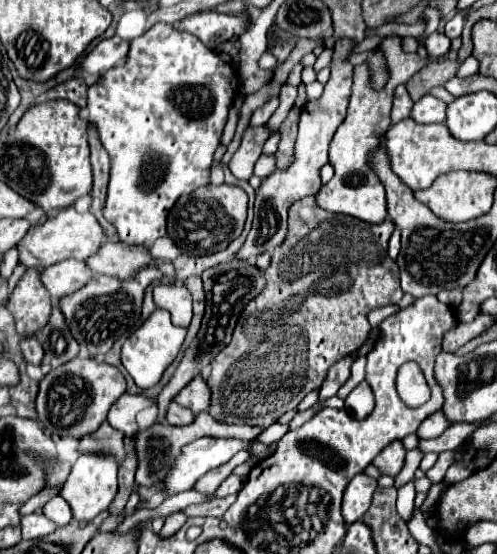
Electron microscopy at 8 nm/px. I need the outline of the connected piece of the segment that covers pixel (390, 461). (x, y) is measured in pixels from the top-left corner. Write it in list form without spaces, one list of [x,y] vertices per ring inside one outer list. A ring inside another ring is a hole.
[[[393,441],[391,445],[387,445],[387,449],[383,449],[383,453],[379,453],[379,457],[375,457],[373,465],[381,471],[381,475],[395,477],[403,467],[403,459],[405,447],[401,445],[401,441]]]

